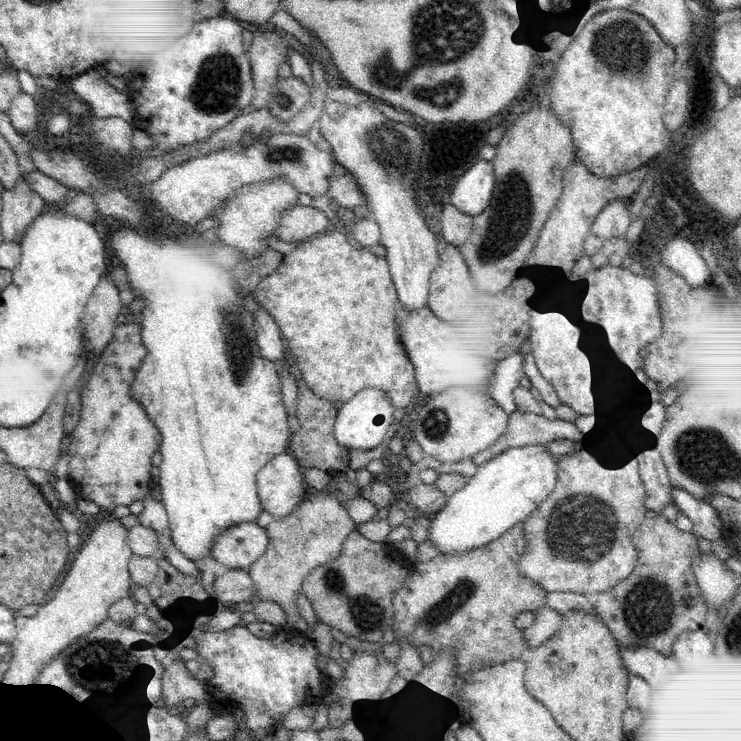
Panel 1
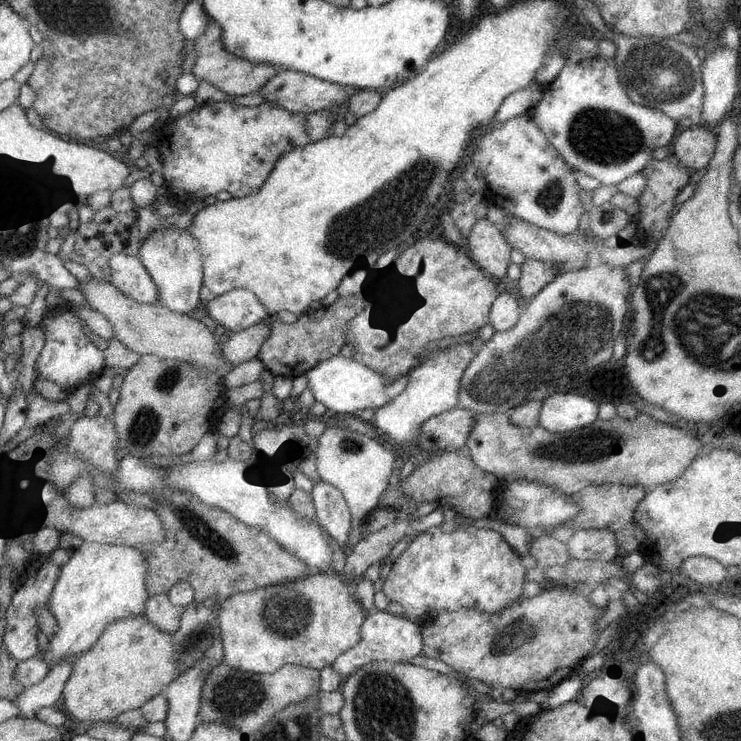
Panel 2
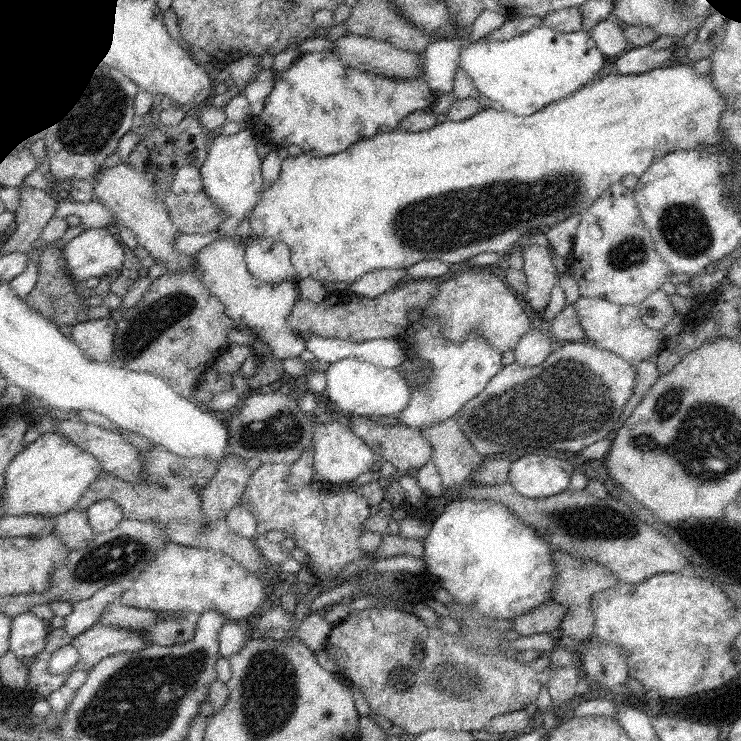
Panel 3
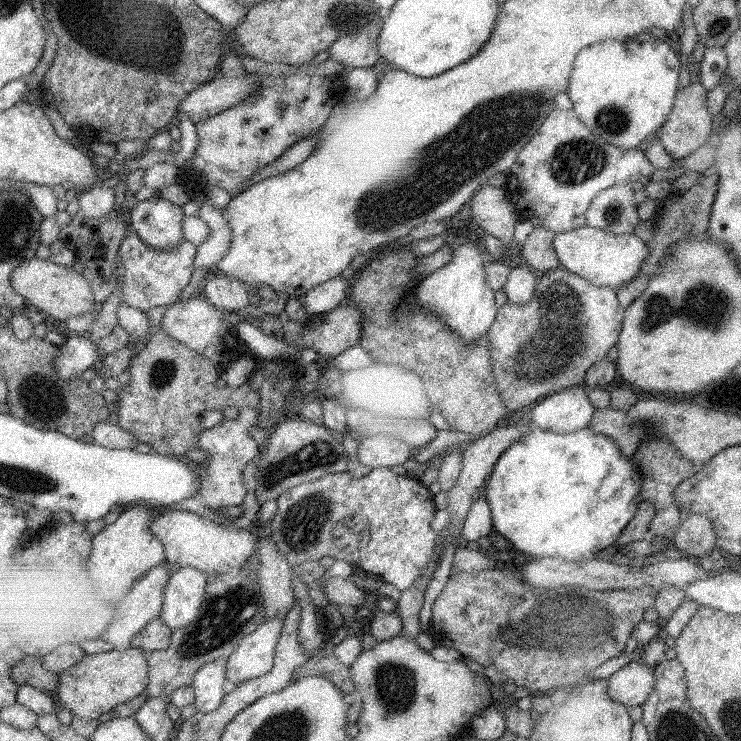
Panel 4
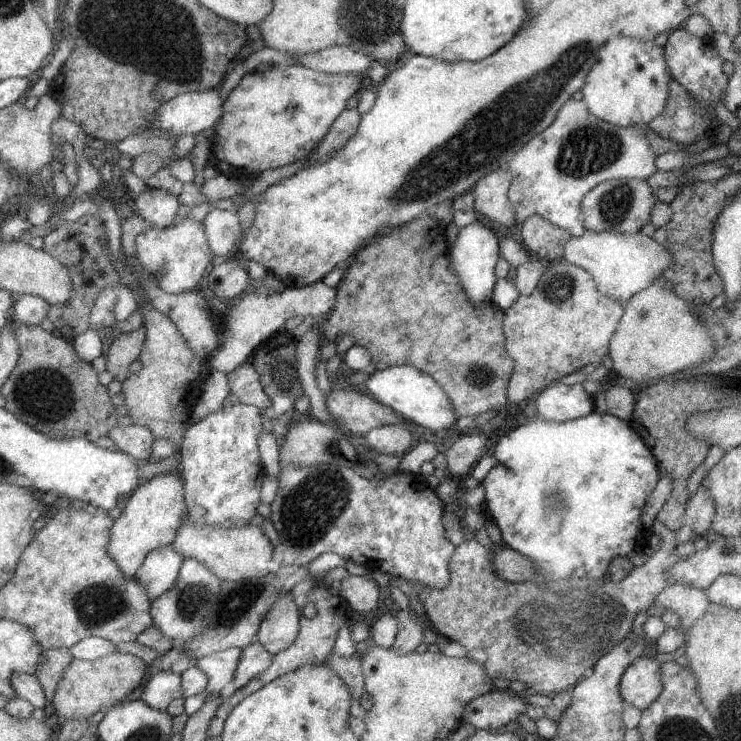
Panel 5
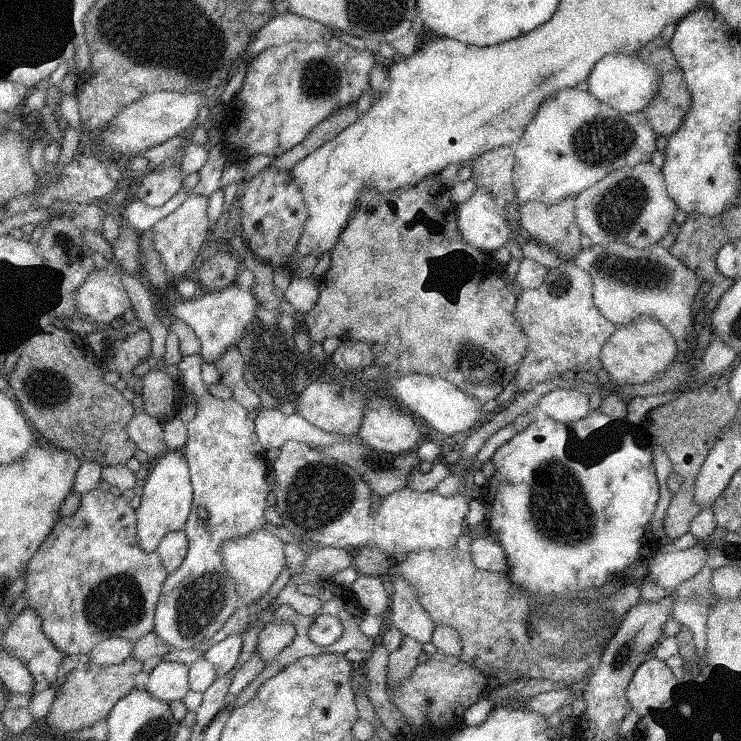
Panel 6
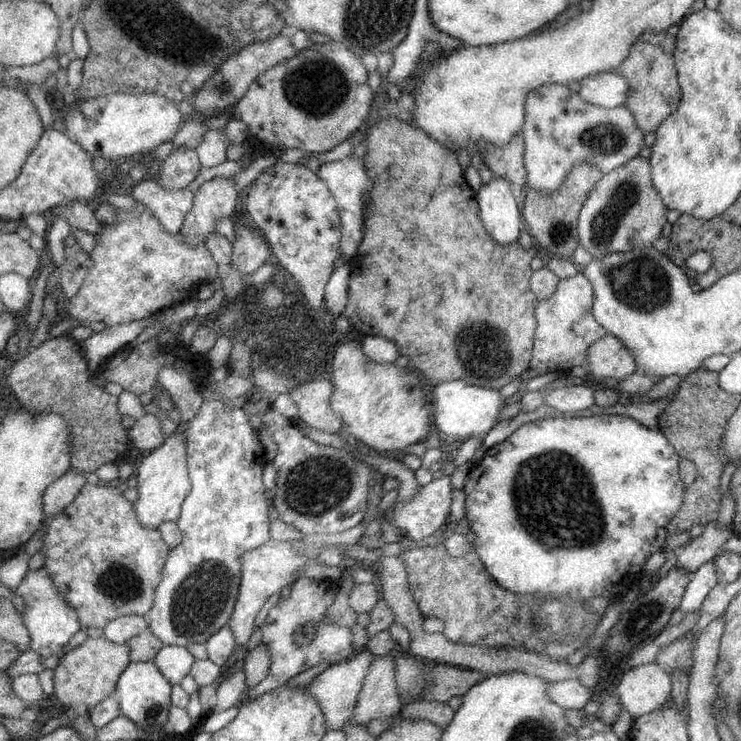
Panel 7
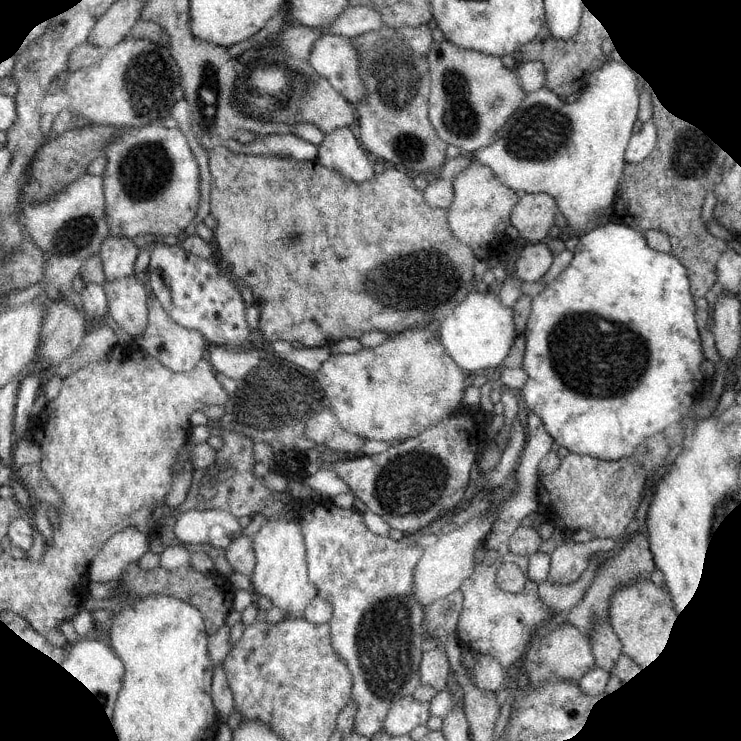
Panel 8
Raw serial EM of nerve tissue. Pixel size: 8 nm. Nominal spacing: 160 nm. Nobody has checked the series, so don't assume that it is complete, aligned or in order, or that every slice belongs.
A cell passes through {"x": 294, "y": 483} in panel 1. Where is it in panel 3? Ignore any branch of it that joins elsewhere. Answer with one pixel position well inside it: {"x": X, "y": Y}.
{"x": 269, "y": 260}

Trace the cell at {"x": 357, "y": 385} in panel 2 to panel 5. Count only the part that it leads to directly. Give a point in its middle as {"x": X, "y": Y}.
{"x": 419, "y": 399}

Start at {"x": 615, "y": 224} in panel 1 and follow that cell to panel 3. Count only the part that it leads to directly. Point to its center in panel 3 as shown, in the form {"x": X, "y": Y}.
{"x": 548, "y": 618}

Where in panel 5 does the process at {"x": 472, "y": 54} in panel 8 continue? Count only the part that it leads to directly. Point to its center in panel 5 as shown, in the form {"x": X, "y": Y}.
{"x": 618, "y": 205}

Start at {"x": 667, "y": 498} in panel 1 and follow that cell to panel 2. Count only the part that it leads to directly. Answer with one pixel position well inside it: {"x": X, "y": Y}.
{"x": 382, "y": 637}

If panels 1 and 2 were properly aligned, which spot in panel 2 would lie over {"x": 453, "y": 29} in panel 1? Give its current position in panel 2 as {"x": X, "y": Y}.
{"x": 721, "y": 348}

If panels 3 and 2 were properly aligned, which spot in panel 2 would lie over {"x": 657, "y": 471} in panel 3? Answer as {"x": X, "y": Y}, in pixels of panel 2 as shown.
{"x": 673, "y": 365}

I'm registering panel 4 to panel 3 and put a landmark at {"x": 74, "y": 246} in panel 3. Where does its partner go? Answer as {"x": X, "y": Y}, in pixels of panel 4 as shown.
{"x": 44, "y": 362}

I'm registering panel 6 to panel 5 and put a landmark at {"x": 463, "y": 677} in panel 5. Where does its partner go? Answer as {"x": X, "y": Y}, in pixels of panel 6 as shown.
{"x": 473, "y": 681}

